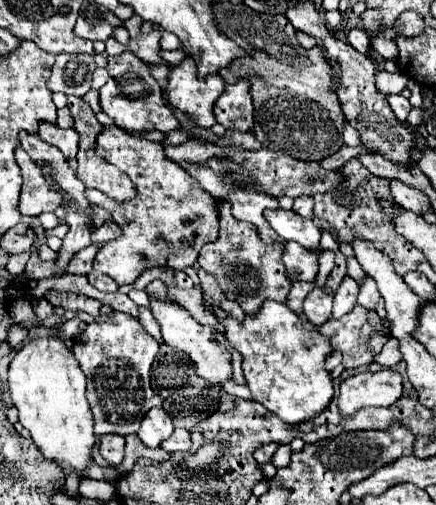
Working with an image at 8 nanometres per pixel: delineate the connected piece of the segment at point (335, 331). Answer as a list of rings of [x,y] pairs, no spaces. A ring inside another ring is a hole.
[[[357,305],[351,313],[343,315],[341,319],[331,319],[325,325],[321,325],[319,327],[319,333],[325,335],[325,337],[329,337],[331,347],[335,351],[341,351],[343,353],[343,367],[355,369],[355,367],[373,363],[373,357],[381,351],[381,347],[389,339],[389,325],[387,325],[387,321],[379,319],[377,313],[367,311],[361,305]]]

